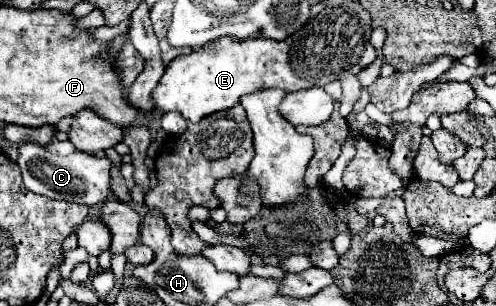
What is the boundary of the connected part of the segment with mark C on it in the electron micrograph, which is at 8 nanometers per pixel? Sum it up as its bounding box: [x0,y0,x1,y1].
[18,142,112,206]

